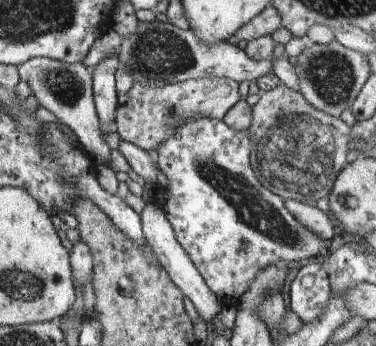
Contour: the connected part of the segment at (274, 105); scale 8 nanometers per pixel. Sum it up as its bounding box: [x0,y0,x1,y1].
[249,83,350,205]

